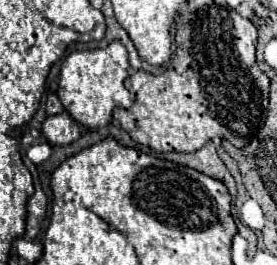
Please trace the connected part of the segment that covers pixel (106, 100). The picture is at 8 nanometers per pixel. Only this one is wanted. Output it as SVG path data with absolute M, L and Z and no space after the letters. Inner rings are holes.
M112 41L106 47L98 49L82 49L72 51L60 71L60 85L58 85L58 97L64 105L64 109L76 119L80 125L98 129L112 121L112 109L116 105L130 107L134 101L134 95L124 87L124 79L128 77L128 51L122 45L122 41Z

